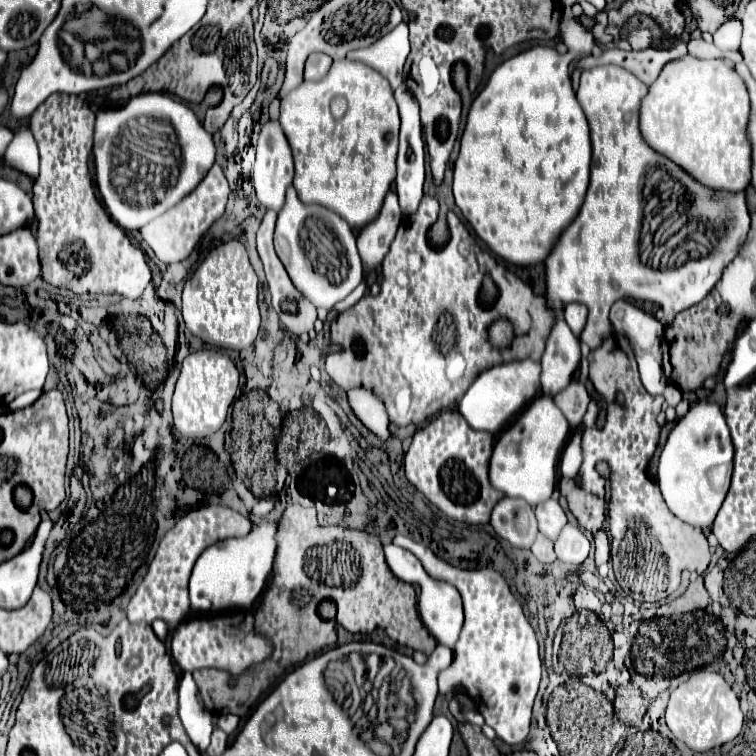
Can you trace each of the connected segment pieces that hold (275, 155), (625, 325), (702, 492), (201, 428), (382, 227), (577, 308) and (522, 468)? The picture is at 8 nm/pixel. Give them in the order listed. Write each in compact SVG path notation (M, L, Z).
M269 121L261 129L261 135L259 135L259 141L257 141L257 159L255 159L255 165L253 165L251 179L253 179L253 187L255 187L259 203L265 209L279 211L283 207L283 201L285 201L285 191L293 181L291 147L289 147L289 143L283 135L283 129L281 129L279 121Z
M617 301L613 307L611 307L611 321L613 323L621 323L621 329L623 333L627 335L631 347L633 347L633 353L637 357L637 363L639 363L639 373L641 373L641 381L645 385L645 389L651 393L651 395L661 395L665 385L667 385L667 377L663 375L663 367L661 367L661 343L663 343L663 325L647 315L645 311L637 309L635 305L627 303L627 301Z
M713 401L691 405L685 417L671 431L659 459L657 483L671 513L685 523L711 527L717 511L729 491L733 471L733 445L721 407Z
M201 349L185 357L172 397L173 428L185 438L213 435L227 417L239 389L239 371L225 351Z
M389 191L383 203L383 209L375 221L371 221L365 229L361 229L357 237L359 255L363 259L365 271L381 265L381 251L387 251L391 241L395 239L397 227L401 223L401 209L397 193Z
M569 303L565 307L565 321L567 321L569 329L579 337L583 327L585 327L585 323L587 323L587 309L585 309L585 305Z
M541 395L541 401L535 399L497 439L489 465L491 483L497 485L497 489L507 497L523 499L533 507L547 501L555 489L557 461L561 447L567 441L567 433L569 425L563 413L553 409L553 399L549 395Z

